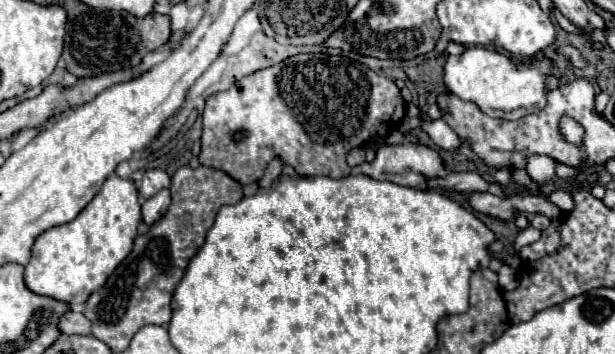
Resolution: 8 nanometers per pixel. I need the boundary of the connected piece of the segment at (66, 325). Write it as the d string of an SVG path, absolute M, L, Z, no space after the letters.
M68 310L64 316L60 316L58 330L62 334L84 334L86 336L86 334L90 334L90 322L86 320L84 314Z

